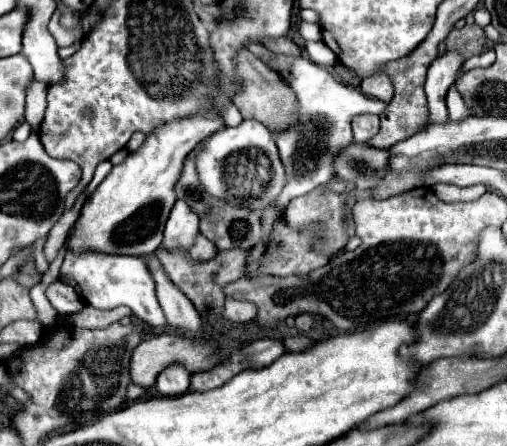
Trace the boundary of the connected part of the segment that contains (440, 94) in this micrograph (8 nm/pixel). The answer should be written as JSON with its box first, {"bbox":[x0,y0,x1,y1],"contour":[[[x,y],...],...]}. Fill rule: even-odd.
{"bbox":[424,50,464,124],"contour":[[[446,50],[428,68],[424,92],[428,98],[428,124],[448,122],[446,92],[456,82],[464,58],[458,50]]]}

